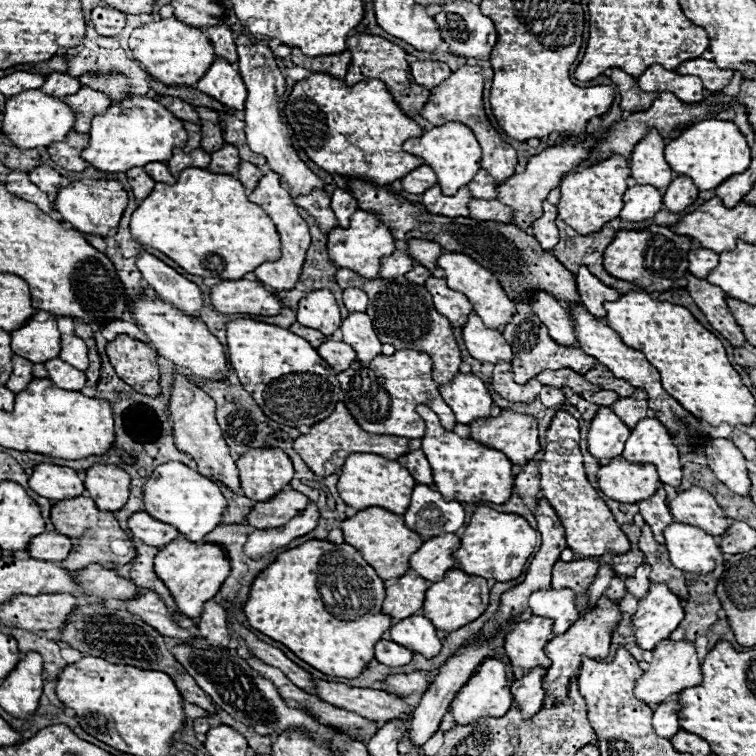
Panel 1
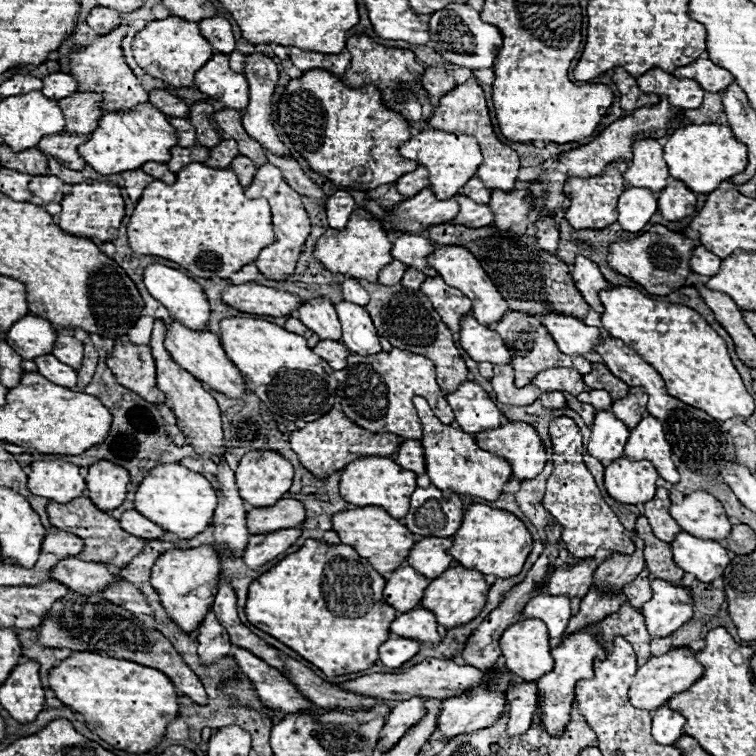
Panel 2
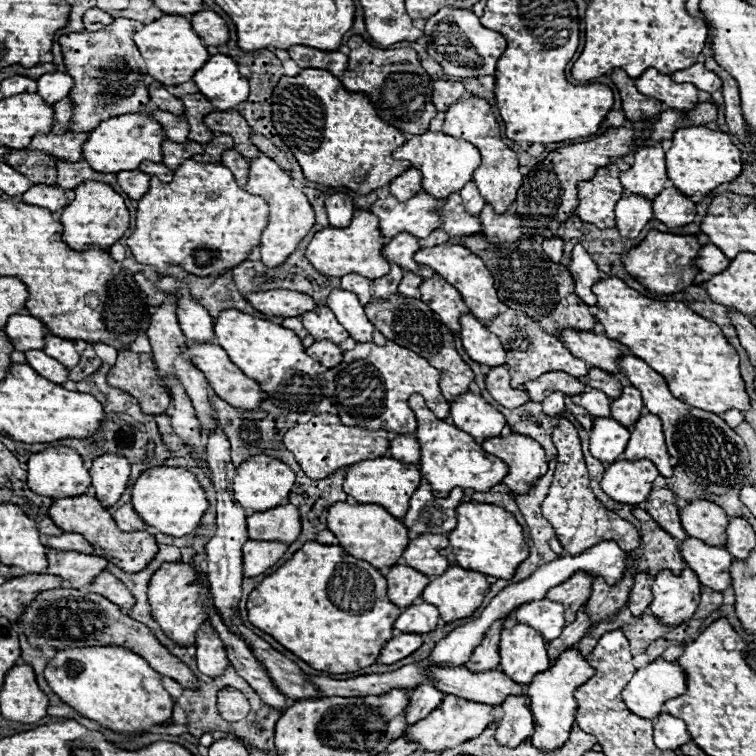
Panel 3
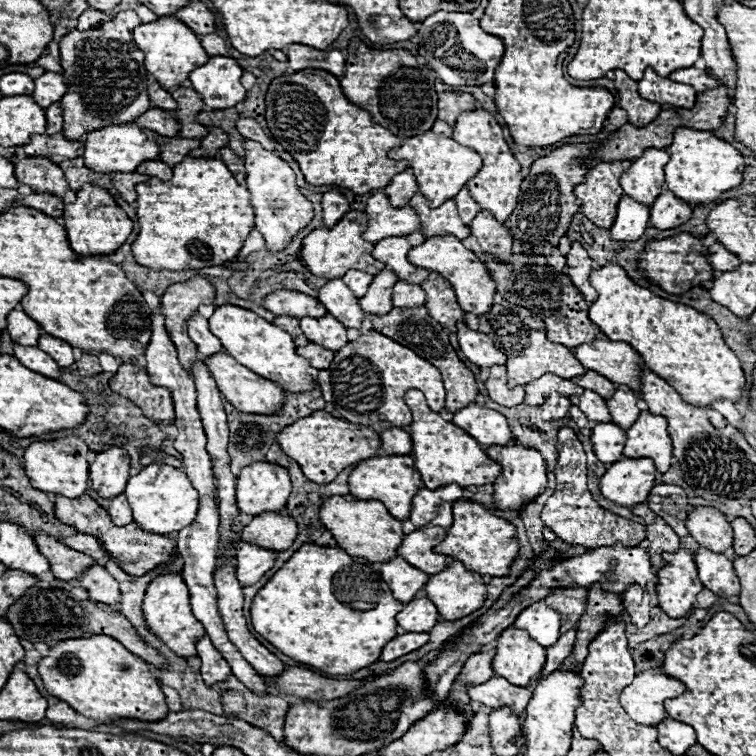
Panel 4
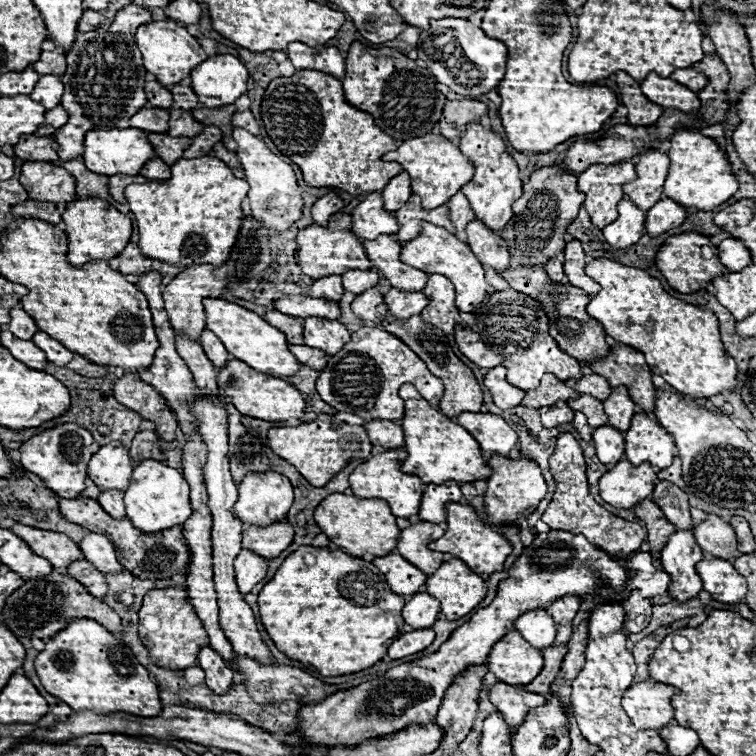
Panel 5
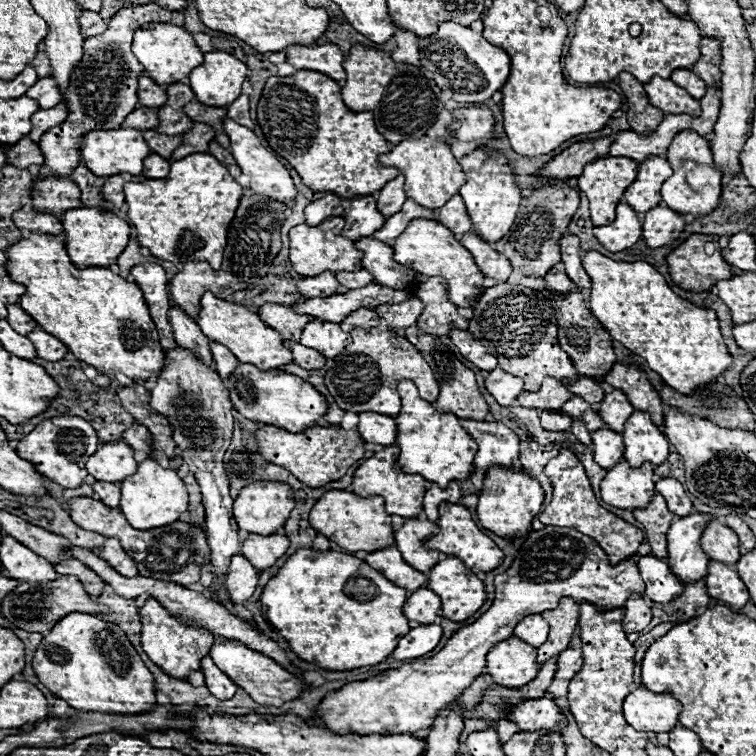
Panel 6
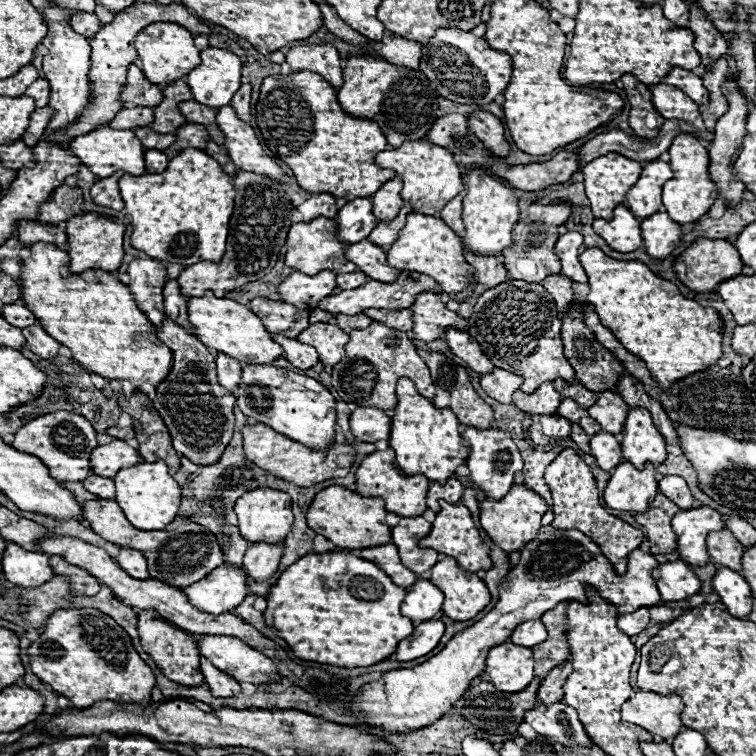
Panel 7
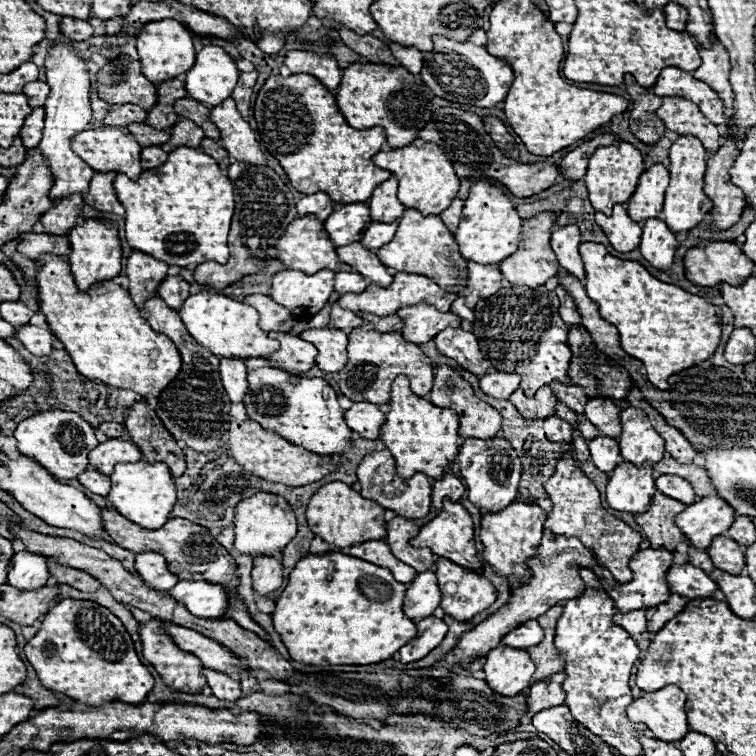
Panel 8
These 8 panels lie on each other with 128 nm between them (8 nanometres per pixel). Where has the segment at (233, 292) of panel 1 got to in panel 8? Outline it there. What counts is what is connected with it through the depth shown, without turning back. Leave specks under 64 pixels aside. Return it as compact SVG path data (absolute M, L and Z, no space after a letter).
M398 272L394 276L394 282L386 288L378 286L378 284L370 284L366 286L366 290L362 294L344 294L338 304L346 310L352 312L370 312L370 314L378 314L378 316L390 316L396 310L410 306L410 304L418 304L418 302L426 302L426 304L434 304L440 312L448 312L450 304L454 302L454 298L458 298L458 294L450 294L446 290L442 290L438 284L434 284L430 278L426 276L418 276L418 274L406 274L406 272Z

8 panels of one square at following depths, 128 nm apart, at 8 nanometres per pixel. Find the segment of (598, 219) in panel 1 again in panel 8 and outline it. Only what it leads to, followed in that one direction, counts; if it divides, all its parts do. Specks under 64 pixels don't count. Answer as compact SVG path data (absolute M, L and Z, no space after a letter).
M620 142L614 146L602 146L594 152L594 156L588 162L588 172L584 176L588 192L590 192L590 202L594 206L596 212L604 212L606 216L612 214L612 206L614 204L622 204L628 202L630 196L636 190L636 182L640 178L640 174L644 172L644 162L640 152L628 144L628 142Z

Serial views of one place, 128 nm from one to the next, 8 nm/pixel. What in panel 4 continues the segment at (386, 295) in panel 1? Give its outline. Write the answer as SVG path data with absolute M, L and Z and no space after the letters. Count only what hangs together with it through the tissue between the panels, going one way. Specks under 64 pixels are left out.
M424 306L418 308L392 308L388 314L370 314L368 316L374 324L374 330L396 340L396 342L404 342L402 346L414 350L420 358L424 358L426 362L430 362L432 366L436 366L442 372L442 380L446 386L446 410L448 412L456 412L464 406L468 406L470 402L474 402L476 394L478 394L478 384L476 384L476 376L470 368L466 368L460 358L456 356L456 350L450 344L448 332L434 320L428 316Z

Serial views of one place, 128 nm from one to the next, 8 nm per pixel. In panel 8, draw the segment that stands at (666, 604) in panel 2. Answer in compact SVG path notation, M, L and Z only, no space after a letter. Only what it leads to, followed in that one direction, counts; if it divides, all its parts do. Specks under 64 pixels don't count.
M720 496L702 498L678 514L676 524L696 550L708 550L714 536L726 532L734 522L734 508Z

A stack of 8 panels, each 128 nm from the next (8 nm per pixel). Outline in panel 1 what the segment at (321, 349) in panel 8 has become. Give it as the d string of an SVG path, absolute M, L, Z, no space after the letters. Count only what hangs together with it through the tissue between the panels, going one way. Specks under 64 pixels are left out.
M322 288L306 294L298 304L298 322L302 326L320 330L326 336L336 332L342 318L332 292Z

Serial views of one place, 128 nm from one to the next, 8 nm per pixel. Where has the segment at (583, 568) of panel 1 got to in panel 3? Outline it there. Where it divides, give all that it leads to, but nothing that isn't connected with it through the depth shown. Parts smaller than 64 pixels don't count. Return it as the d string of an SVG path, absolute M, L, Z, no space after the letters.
M574 574L574 578L568 578L566 582L562 582L562 586L554 586L554 590L548 590L548 600L564 604L568 624L576 618L578 608L588 602L592 580L594 578L590 578L590 574Z

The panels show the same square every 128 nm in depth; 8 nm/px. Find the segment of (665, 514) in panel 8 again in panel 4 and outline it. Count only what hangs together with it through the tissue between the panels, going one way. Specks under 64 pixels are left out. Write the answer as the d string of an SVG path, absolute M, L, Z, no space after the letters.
M646 504L642 506L634 506L632 510L636 516L644 518L646 522L646 540L648 540L648 554L650 554L650 562L654 570L660 570L666 560L662 558L664 552L674 552L680 546L680 538L674 534L674 530L670 530L670 526L666 526L666 522L662 522L662 518L658 518Z

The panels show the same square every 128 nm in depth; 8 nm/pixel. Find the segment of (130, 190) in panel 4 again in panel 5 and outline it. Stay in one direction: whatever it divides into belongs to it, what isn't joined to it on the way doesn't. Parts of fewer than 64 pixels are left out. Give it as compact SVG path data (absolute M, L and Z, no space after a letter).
M116 174L116 176L112 176L110 178L110 194L114 196L114 200L116 202L120 202L120 204L126 204L126 198L124 198L124 188L128 186L128 184L134 184L134 182L148 182L148 178L144 178L144 176L126 176L126 174Z

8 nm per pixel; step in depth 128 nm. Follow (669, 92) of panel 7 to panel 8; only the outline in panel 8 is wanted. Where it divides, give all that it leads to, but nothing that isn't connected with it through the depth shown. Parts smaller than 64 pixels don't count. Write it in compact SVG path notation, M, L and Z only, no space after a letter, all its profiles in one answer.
M662 98L662 106L658 108L658 116L666 124L668 130L680 136L696 136L704 144L708 152L716 152L720 146L718 128L706 120L706 116L694 106L694 102L686 102L686 98Z

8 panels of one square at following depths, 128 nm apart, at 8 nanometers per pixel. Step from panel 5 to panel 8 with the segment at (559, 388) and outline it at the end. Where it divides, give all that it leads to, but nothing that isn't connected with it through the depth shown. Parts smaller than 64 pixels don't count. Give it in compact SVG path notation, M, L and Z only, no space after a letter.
M542 386L532 398L526 398L524 392L518 388L512 396L510 402L516 406L516 410L524 416L524 418L532 418L532 420L544 420L548 416L554 416L558 398L554 398L552 390L548 386Z

